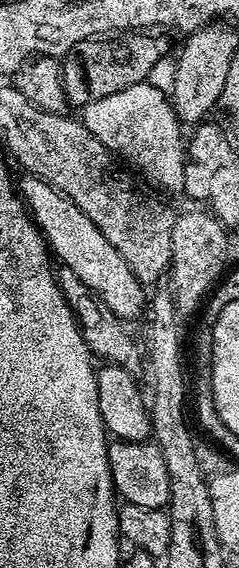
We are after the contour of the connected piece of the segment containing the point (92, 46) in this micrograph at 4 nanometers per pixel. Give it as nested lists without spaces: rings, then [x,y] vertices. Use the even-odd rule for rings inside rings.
[[[131,32],[118,40],[100,36],[74,46],[61,59],[66,101],[71,104],[76,102],[76,107],[82,108],[93,100],[102,100],[105,96],[113,96],[113,92],[121,92],[121,88],[148,81],[153,64],[172,53],[170,40],[155,36],[151,32]]]

